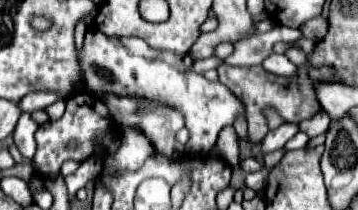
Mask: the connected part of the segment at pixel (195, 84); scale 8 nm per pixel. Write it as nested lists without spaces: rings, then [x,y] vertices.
[[[91,27],[85,33],[83,47],[77,51],[77,59],[83,71],[87,93],[137,95],[137,99],[143,103],[157,103],[181,111],[181,115],[185,115],[185,127],[189,129],[190,135],[185,152],[192,157],[207,155],[213,149],[219,131],[225,125],[233,125],[235,117],[245,111],[243,103],[223,83],[207,81],[201,73],[195,73],[193,59],[189,55],[151,49],[143,39],[139,39],[139,51],[129,51],[123,39],[107,37]]]

